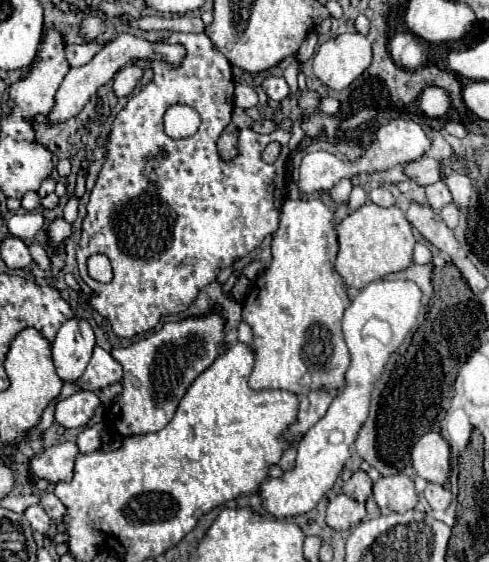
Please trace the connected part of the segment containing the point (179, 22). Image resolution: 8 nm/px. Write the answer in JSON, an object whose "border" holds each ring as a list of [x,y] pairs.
{"border":[[[123,16],[129,26],[139,30],[169,30],[169,32],[203,32],[205,24],[199,16]]]}

